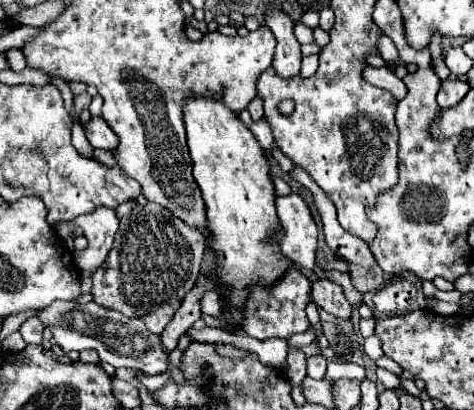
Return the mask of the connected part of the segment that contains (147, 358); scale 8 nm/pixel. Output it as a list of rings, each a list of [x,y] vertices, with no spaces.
[[[75,301],[51,303],[51,307],[39,311],[39,317],[43,325],[51,327],[53,339],[63,347],[65,353],[95,349],[101,361],[111,363],[113,367],[135,367],[145,375],[159,375],[169,369],[169,351],[163,349],[161,337],[151,333],[141,319],[125,317],[119,311],[99,307],[93,301],[85,305]]]

